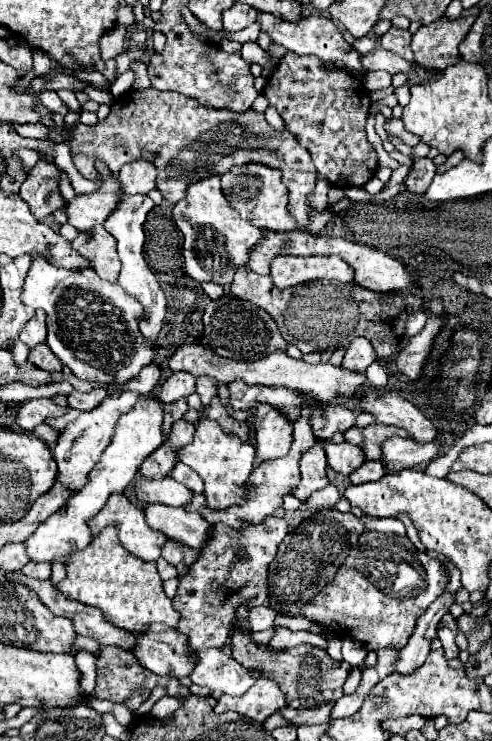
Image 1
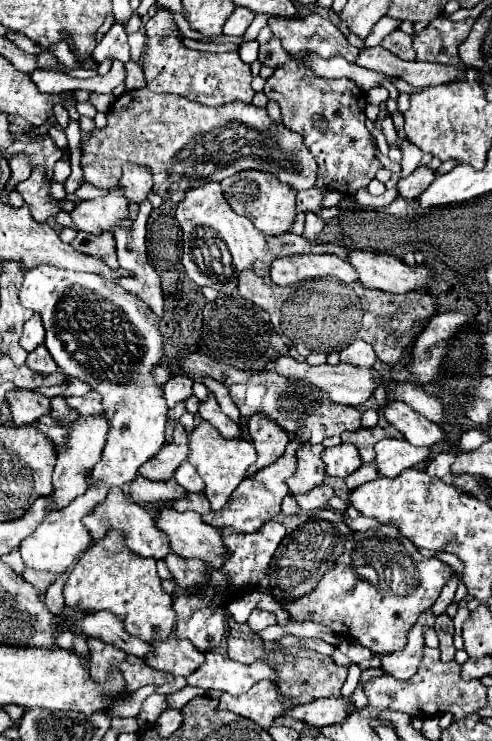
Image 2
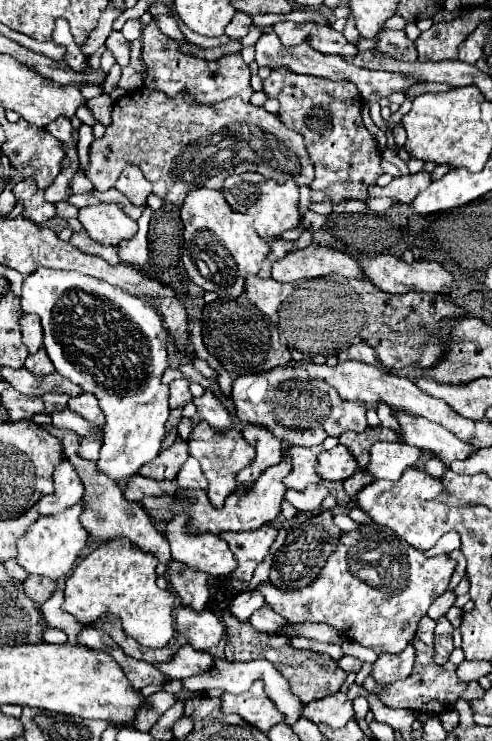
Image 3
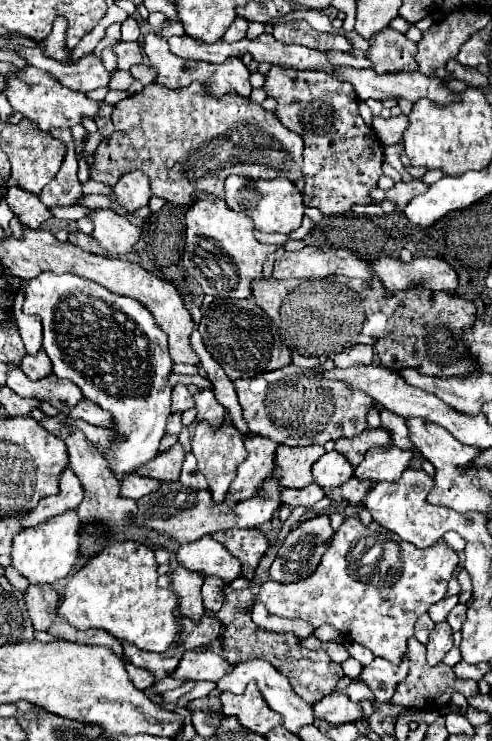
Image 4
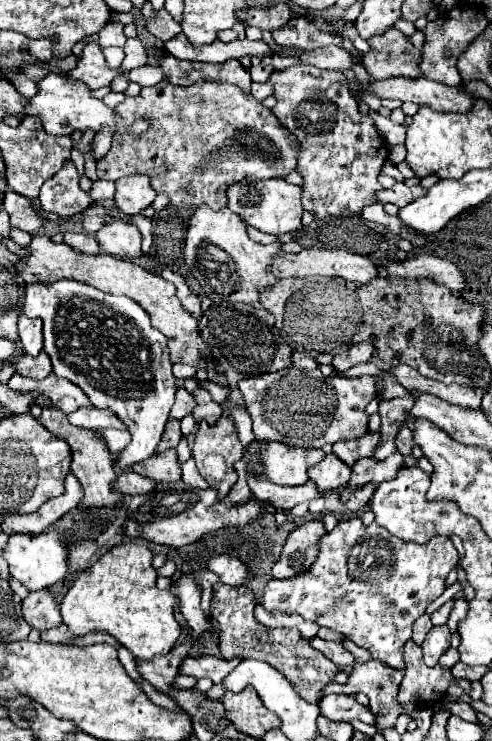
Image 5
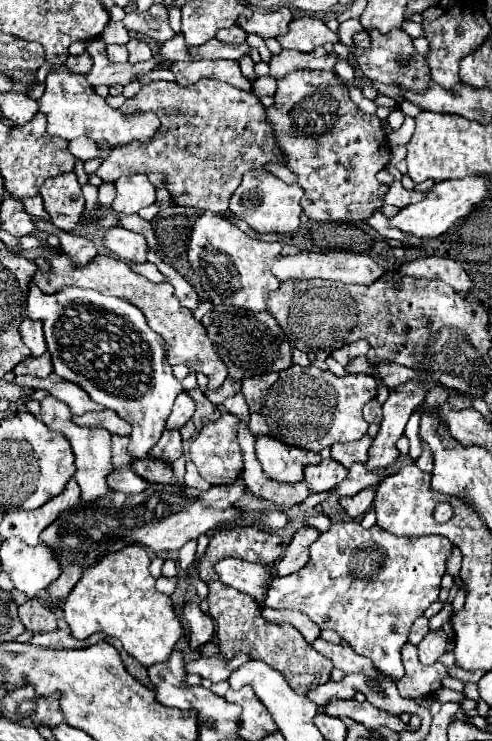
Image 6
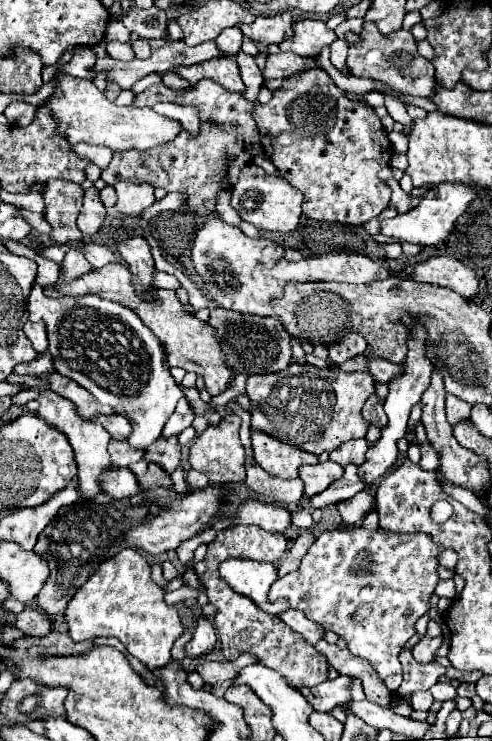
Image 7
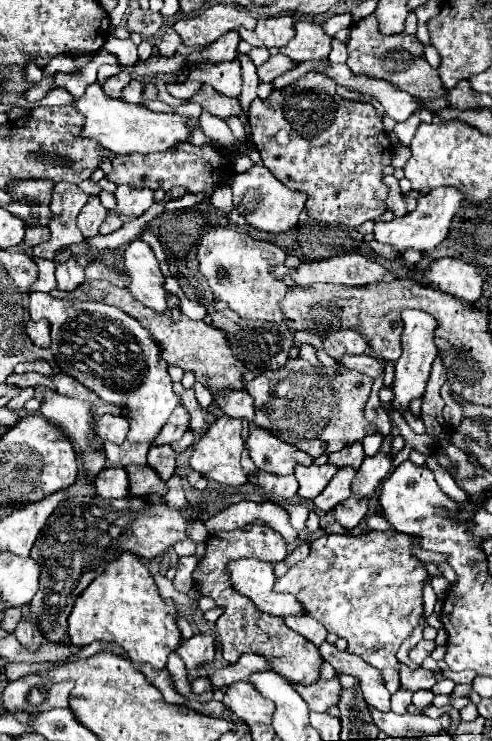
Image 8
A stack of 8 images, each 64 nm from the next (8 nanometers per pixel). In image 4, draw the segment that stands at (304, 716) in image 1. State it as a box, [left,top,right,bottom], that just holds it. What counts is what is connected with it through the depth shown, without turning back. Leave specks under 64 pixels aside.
[312,690,362,724]

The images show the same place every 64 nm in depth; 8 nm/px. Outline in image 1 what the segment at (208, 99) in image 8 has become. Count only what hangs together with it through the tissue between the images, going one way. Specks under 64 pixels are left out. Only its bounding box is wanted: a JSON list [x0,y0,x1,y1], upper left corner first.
[62,88,316,230]

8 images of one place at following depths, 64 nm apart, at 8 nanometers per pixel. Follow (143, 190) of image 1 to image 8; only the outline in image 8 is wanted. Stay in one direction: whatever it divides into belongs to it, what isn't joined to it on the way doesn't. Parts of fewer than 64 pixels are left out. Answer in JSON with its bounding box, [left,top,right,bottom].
[116,184,154,218]

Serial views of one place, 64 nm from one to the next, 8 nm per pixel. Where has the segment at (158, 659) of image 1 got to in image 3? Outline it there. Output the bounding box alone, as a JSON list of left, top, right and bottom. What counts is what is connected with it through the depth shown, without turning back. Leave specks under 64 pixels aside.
[154,644,212,680]

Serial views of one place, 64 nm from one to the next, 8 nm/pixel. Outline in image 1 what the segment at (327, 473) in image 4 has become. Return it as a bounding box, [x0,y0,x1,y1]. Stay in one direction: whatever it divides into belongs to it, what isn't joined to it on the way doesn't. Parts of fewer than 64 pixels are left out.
[324,442,366,476]

